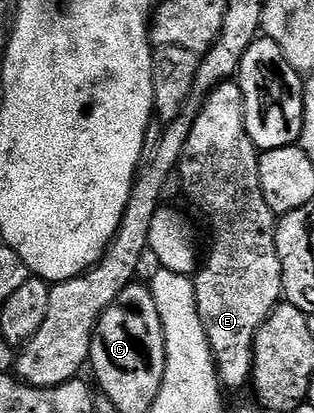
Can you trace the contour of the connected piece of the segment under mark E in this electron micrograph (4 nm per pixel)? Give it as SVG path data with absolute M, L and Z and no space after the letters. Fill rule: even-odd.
M228 81L215 87L202 100L203 108L198 108L195 121L191 126L189 133L189 141L185 141L185 149L183 156L179 162L177 170L184 181L183 195L195 207L200 207L207 214L207 219L211 222L211 252L206 252L205 258L202 260L201 266L196 270L193 278L195 280L195 292L197 293L197 313L201 317L201 325L205 325L205 337L209 337L209 345L213 349L213 357L215 358L215 368L219 374L219 381L224 388L231 387L247 387L251 377L251 366L253 365L253 349L255 348L255 338L261 329L263 322L273 313L273 309L278 307L284 298L283 293L283 274L281 273L281 257L277 257L277 245L275 244L275 224L277 216L273 213L273 209L269 209L269 205L265 205L265 193L261 193L261 177L257 173L257 165L259 164L259 156L261 154L258 147L253 145L253 141L249 137L249 133L245 129L245 105L241 97L241 89L238 82Z

